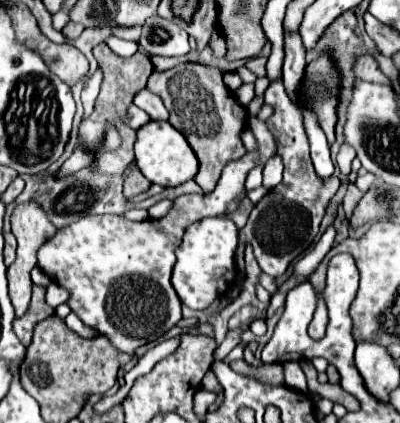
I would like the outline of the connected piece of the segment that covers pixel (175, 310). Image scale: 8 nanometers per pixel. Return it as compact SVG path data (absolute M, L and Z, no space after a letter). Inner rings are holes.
M250 117L248 119L248 127L252 129L256 141L258 141L258 149L246 153L244 157L230 161L224 167L224 173L216 185L216 189L212 193L202 193L202 195L180 195L174 199L172 209L160 217L160 219L146 219L140 223L134 221L126 221L118 215L100 215L100 217L82 217L80 221L56 231L56 235L46 241L40 251L38 251L38 267L58 285L66 287L70 291L70 299L68 305L70 309L92 329L96 329L100 335L108 337L110 343L120 351L120 353L128 353L134 355L138 347L156 341L158 337L162 337L166 331L170 331L180 319L182 319L182 305L180 299L170 283L170 273L172 267L176 263L176 247L182 241L182 233L184 229L204 217L220 217L226 213L228 205L232 201L236 201L240 195L244 195L244 181L246 175L250 173L250 169L254 169L256 165L264 165L270 157L276 155L276 137L272 135L272 131L268 129L266 121L258 119L258 117Z

